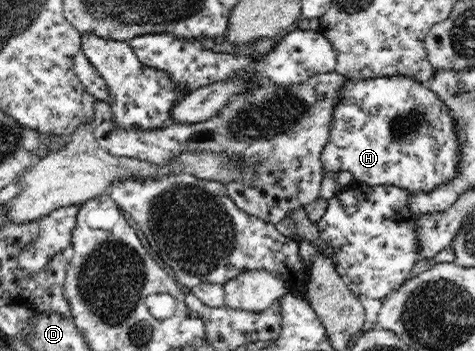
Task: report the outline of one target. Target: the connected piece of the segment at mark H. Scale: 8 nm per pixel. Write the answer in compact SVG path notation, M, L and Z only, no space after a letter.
M407 76L347 79L339 87L338 101L331 113L329 139L320 158L326 172L349 172L357 183L392 185L416 194L443 185L458 172L458 137L449 108L425 83Z

